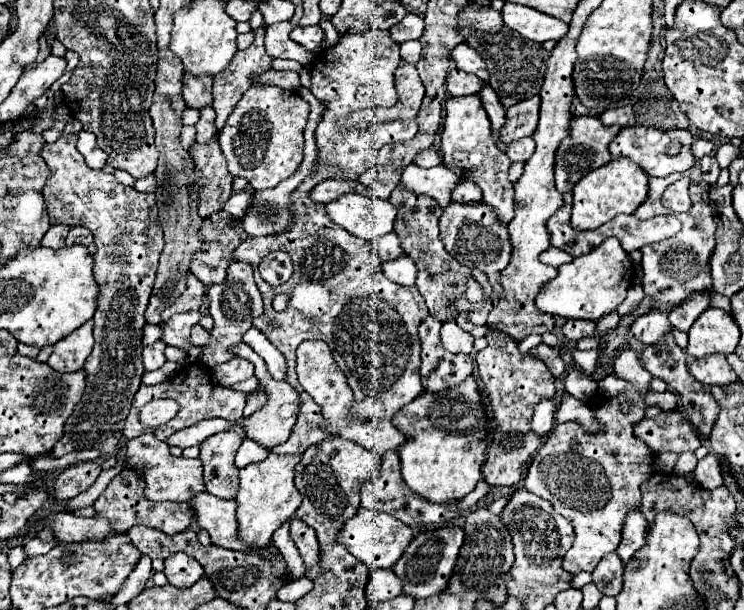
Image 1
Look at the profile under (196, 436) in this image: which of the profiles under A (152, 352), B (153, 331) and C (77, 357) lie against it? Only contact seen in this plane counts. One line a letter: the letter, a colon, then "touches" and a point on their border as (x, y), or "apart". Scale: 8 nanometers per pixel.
A: apart
B: apart
C: apart

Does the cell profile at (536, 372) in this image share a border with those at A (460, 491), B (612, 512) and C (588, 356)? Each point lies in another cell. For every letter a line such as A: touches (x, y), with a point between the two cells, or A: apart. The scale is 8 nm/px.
A: touches (484, 461)
B: touches (531, 460)
C: apart

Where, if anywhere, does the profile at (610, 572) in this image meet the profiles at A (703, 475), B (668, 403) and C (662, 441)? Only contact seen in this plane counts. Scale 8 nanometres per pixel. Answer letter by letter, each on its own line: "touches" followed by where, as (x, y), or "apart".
A: apart
B: apart
C: apart

